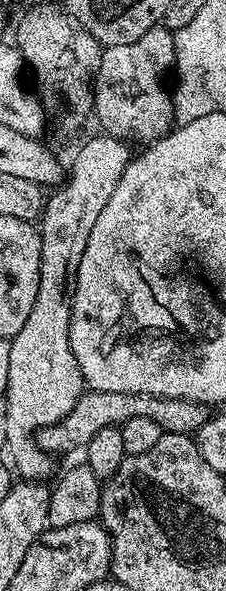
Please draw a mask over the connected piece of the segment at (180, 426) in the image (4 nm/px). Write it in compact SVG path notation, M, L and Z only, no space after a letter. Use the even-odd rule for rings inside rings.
M90 390L83 393L80 400L76 400L76 408L72 408L72 412L68 416L64 416L64 420L60 420L56 424L38 431L36 441L38 447L46 451L51 456L59 456L58 454L66 454L69 450L81 451L92 440L92 436L96 436L102 428L109 426L121 427L128 420L133 418L147 418L148 420L156 420L156 424L160 424L163 432L168 434L189 434L193 435L201 426L206 423L208 417L207 407L200 402L189 402L183 398L152 398L148 394L125 394L124 392L100 392L99 390Z

